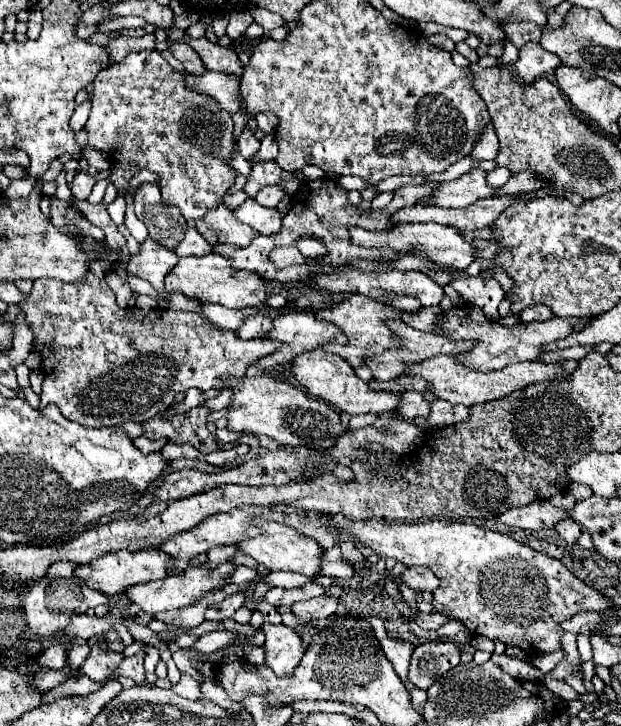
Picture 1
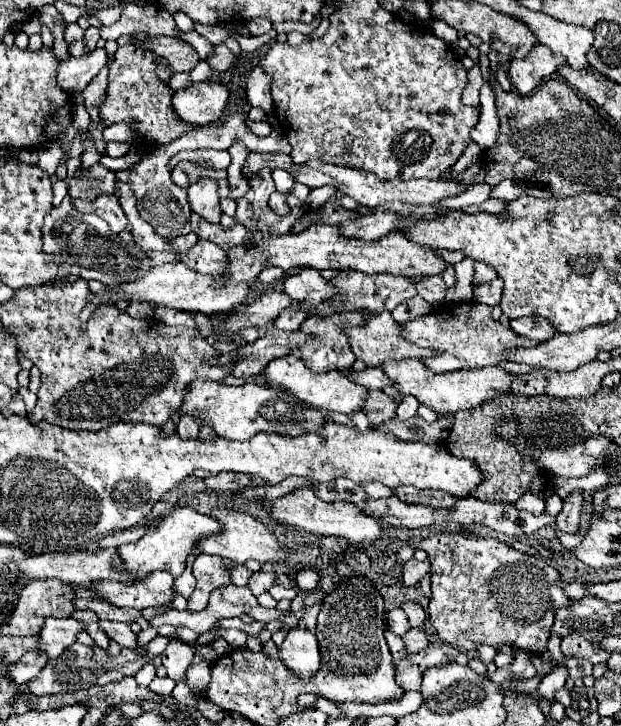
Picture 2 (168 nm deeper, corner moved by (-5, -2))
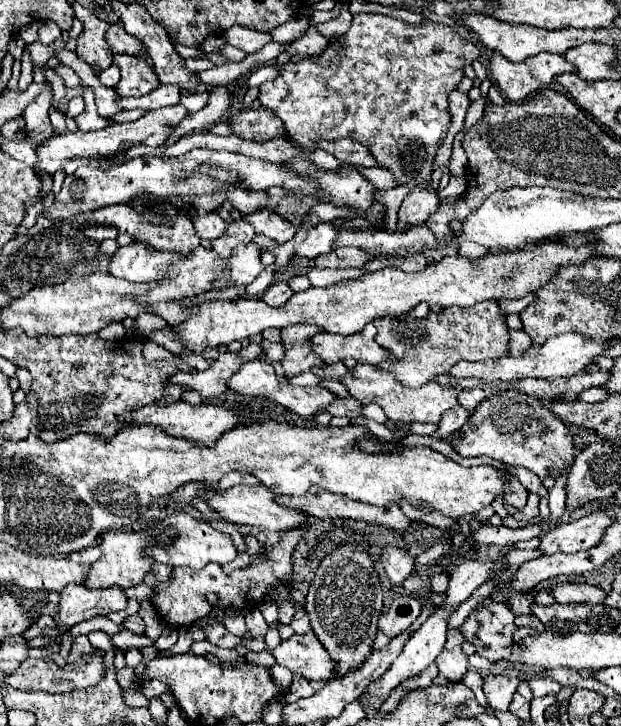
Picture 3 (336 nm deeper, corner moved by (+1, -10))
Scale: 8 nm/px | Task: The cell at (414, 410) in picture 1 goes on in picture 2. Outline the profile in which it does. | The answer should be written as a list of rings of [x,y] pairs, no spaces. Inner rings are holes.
[[[372,390],[368,394],[368,402],[364,406],[364,412],[370,420],[370,426],[378,426],[380,422],[394,418],[396,406],[398,406],[398,402],[392,396],[388,396],[386,392],[380,392],[380,390]]]

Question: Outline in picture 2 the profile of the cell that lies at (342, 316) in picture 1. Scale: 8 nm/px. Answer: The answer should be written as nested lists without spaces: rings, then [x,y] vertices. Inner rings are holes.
[[[334,312],[330,316],[308,316],[302,322],[302,330],[310,336],[302,346],[300,346],[300,354],[304,364],[314,370],[314,372],[328,372],[328,370],[350,370],[356,356],[350,350],[350,342],[348,342],[348,334],[346,328],[354,328],[354,326],[362,326],[366,324],[366,316],[358,314],[358,312]]]

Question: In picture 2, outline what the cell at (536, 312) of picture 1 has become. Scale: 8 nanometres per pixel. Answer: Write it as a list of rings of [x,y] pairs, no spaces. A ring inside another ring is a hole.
[[[534,314],[532,316],[526,316],[526,318],[512,320],[510,322],[510,328],[516,334],[522,334],[522,336],[532,338],[532,340],[538,340],[538,342],[546,342],[548,338],[552,338],[556,334],[554,324],[546,322],[546,318],[534,318]]]

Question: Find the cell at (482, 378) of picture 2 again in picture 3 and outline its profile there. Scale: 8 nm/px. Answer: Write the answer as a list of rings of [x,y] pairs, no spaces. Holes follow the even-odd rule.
[[[356,364],[350,374],[340,376],[338,380],[346,386],[350,396],[356,398],[362,406],[378,404],[384,410],[386,418],[392,420],[392,422],[404,422],[404,424],[434,422],[434,424],[438,424],[442,414],[458,404],[454,388],[442,388],[436,382],[428,382],[422,388],[416,388],[416,390],[404,388],[390,372],[384,372],[384,370],[380,370],[378,366],[372,366],[372,364]]]

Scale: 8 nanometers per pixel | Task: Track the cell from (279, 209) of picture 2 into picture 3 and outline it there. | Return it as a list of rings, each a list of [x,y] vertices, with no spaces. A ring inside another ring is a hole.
[[[254,210],[252,214],[246,214],[242,218],[254,226],[256,234],[264,234],[270,240],[276,240],[278,244],[292,240],[292,236],[296,232],[296,228],[288,220],[280,218],[278,214],[274,214],[270,210]]]

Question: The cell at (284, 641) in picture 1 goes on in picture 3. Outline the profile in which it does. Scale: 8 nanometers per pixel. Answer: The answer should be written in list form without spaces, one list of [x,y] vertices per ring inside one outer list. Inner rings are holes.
[[[312,630],[308,634],[294,634],[288,640],[282,640],[272,654],[280,666],[312,682],[326,682],[336,670],[336,662],[330,658],[324,646],[320,646],[320,640]]]

